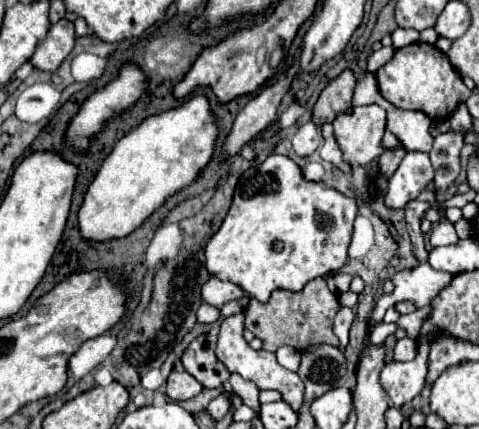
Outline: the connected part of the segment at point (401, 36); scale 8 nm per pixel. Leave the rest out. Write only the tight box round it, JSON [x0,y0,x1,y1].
[391,29,419,49]

